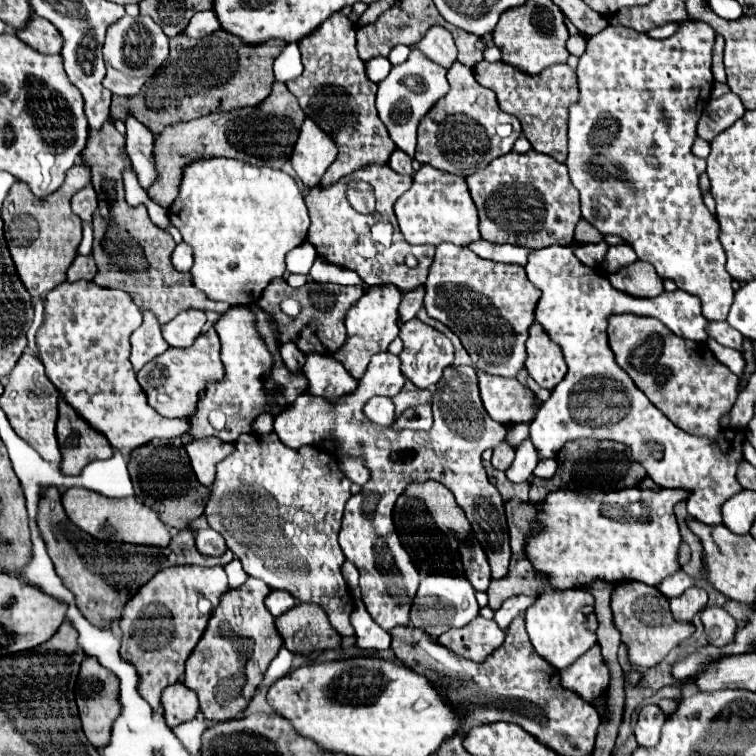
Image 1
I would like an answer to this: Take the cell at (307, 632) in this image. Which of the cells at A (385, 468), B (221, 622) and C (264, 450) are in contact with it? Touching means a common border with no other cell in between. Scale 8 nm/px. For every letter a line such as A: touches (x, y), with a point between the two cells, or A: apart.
A: apart
B: touches (279, 632)
C: touches (325, 613)

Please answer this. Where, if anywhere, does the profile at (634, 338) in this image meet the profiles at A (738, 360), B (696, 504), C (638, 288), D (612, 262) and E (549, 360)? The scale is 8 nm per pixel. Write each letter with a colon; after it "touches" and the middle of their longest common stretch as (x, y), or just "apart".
A: touches (722, 363)
B: touches (641, 389)
C: apart
D: apart
E: apart

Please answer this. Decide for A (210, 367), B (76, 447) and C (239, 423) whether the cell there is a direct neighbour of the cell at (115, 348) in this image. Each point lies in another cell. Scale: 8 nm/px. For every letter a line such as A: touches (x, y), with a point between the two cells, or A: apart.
A: touches (151, 405)
B: touches (88, 423)
C: touches (187, 427)

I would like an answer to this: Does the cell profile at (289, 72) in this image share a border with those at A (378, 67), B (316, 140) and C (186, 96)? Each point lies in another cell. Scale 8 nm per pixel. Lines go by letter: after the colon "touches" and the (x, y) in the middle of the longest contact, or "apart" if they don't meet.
A: apart
B: apart
C: touches (273, 62)

